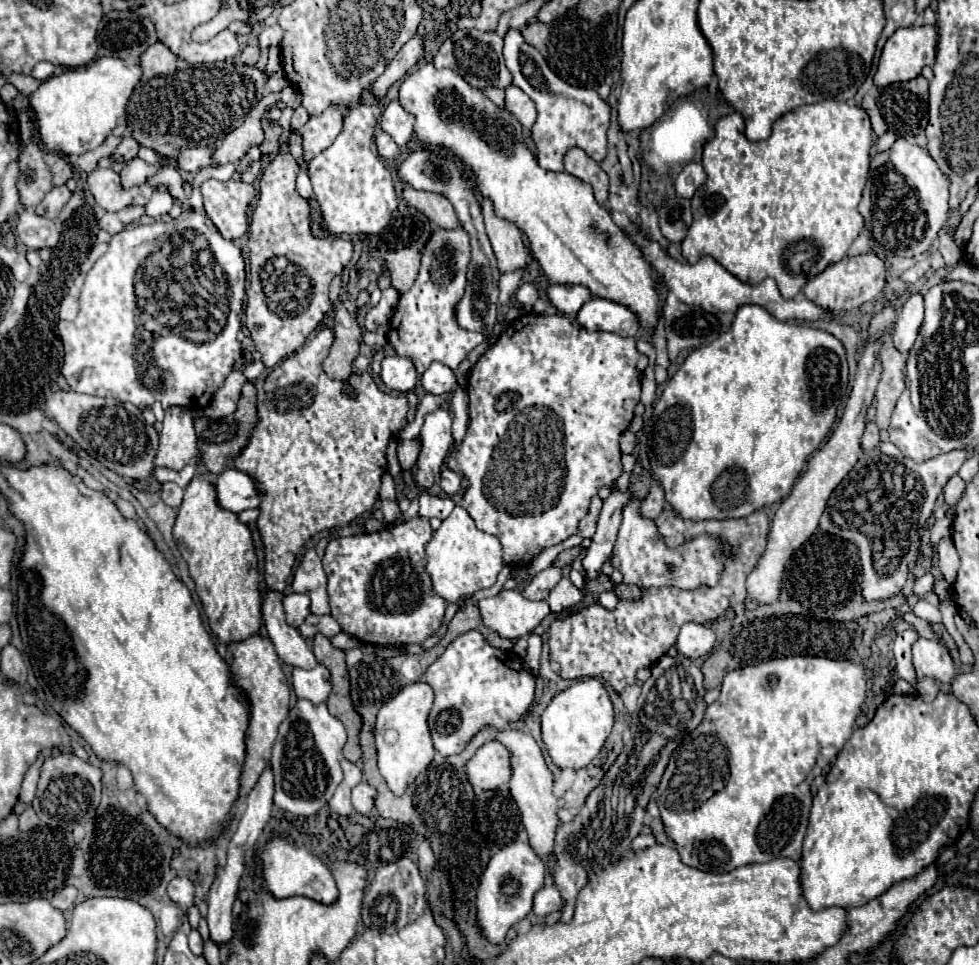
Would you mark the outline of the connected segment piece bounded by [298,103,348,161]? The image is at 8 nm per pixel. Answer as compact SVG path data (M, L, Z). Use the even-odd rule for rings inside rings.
M342 103L330 105L322 115L310 117L310 121L300 127L300 135L304 141L304 159L310 161L314 155L324 151L334 143L338 133L342 131L344 117L348 113L348 107Z

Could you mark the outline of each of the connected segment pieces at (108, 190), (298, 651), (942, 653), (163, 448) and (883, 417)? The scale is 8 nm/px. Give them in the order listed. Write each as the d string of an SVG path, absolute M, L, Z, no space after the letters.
M112 169L92 171L88 175L88 187L90 187L90 193L94 195L96 203L106 211L120 211L120 209L126 209L126 207L132 207L132 205L146 205L148 199L152 197L152 187L150 185L138 185L138 187L130 187L130 189L120 187L120 175L114 173Z
M266 591L262 603L262 615L268 629L268 637L274 643L278 657L286 665L300 667L300 669L314 669L320 663L314 657L312 649L308 647L306 639L298 633L298 629L290 627L284 621L284 609L280 601L282 601L282 593Z
M918 637L914 641L912 657L914 657L914 669L916 669L918 679L932 677L938 681L946 681L946 677L948 679L954 677L956 665L954 665L948 649L940 641Z
M182 407L168 409L154 465L180 471L196 455L198 455L198 437L194 431L190 411Z
M882 347L882 379L876 391L876 425L878 429L888 429L890 415L896 407L898 397L904 391L904 377L906 377L906 357L898 353L894 347Z

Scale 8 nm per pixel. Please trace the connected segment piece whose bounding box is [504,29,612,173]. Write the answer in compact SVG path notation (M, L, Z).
M508 31L504 37L504 59L506 67L514 75L516 87L520 87L536 105L538 117L532 127L532 139L536 147L536 159L542 169L562 173L564 171L564 155L580 147L588 157L592 157L596 163L602 163L608 155L608 127L612 109L610 105L600 99L596 89L586 87L572 87L566 81L562 81L544 61L544 57L530 47L520 31Z

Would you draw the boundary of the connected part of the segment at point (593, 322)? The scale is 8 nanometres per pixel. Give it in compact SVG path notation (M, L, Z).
M592 297L578 311L576 319L588 331L610 331L620 337L636 337L640 329L640 321L634 311L602 297Z

